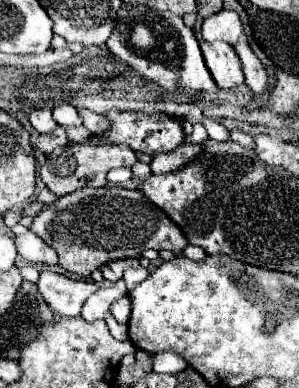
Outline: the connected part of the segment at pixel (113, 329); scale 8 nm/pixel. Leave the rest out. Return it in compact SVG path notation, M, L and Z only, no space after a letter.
M111 313L106 316L105 322L110 330L111 335L115 339L125 341L129 338L127 325L119 324Z

